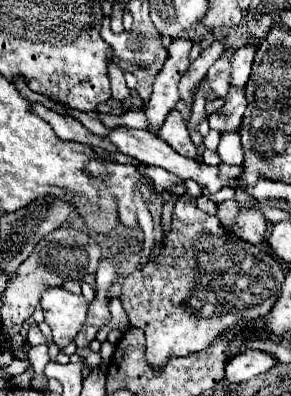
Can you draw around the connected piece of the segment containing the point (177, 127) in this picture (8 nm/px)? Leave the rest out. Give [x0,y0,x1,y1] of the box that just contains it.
[157,109,197,159]

